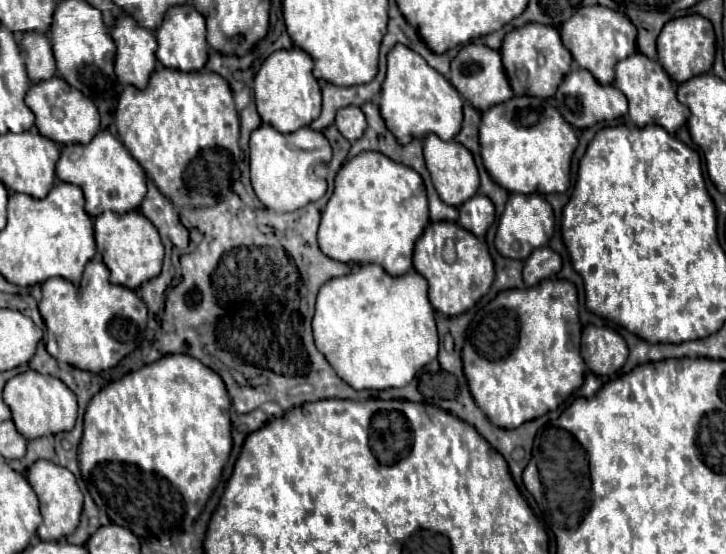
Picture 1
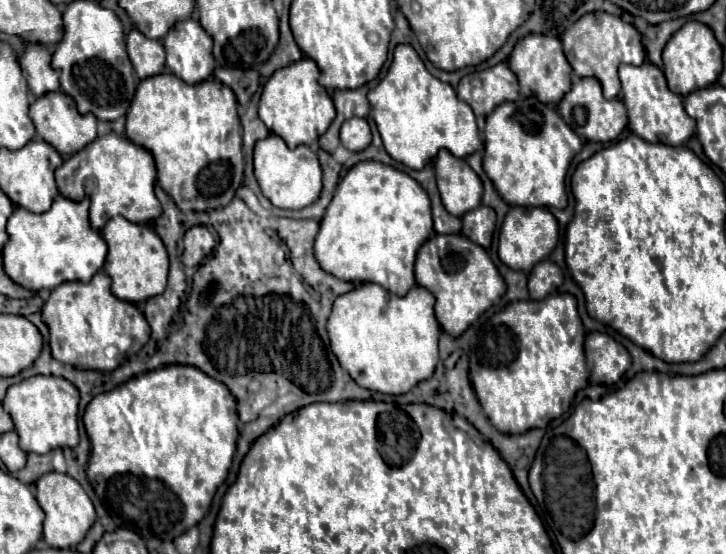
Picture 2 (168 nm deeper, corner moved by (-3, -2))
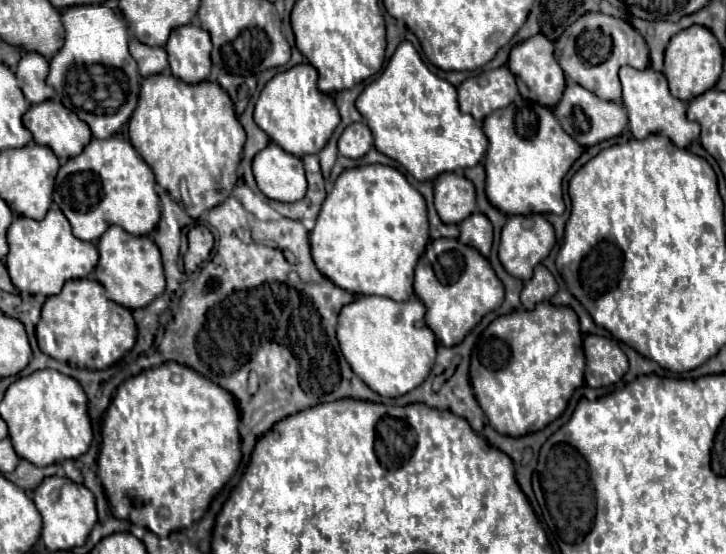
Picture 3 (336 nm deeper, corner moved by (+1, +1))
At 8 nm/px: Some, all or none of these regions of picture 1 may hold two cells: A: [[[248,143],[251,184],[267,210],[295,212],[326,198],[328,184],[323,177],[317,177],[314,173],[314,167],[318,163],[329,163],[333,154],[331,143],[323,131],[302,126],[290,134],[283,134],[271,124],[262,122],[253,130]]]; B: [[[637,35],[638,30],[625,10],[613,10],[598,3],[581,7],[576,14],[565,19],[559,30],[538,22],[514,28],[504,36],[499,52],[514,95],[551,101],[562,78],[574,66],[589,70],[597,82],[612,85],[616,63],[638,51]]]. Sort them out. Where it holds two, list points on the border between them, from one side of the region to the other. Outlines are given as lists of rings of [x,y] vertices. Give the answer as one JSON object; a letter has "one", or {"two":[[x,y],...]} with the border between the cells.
{"A":"one","B":{"two":[[559,30],[560,39],[571,54],[575,65]]}}

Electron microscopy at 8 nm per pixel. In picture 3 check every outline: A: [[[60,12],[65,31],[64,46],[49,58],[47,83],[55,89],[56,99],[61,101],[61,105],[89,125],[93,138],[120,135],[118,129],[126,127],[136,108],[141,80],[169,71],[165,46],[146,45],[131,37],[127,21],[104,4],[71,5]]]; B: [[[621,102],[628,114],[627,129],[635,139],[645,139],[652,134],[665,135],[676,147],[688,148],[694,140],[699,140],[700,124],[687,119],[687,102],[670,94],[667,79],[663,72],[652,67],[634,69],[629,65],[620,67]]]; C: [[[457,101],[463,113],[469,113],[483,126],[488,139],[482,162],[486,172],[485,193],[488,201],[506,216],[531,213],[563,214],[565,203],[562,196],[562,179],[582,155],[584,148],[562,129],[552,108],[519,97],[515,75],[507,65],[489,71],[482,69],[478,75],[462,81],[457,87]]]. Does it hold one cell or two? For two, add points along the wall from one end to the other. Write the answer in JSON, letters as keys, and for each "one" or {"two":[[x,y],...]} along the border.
{"A":{"two":[[130,36],[128,50],[136,63],[138,75],[141,79]]},"B":"one","C":{"two":[[518,97],[506,106],[490,112],[481,123]]}}

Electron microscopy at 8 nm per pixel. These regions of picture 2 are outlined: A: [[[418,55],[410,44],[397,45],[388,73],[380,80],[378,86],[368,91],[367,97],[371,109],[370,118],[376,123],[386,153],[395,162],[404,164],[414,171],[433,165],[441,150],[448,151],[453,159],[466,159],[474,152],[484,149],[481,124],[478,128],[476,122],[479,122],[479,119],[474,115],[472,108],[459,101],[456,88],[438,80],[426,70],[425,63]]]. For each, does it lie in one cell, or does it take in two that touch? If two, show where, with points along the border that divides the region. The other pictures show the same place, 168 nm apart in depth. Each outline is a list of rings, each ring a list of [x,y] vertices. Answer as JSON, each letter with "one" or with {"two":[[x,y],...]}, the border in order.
{"A":"one"}

